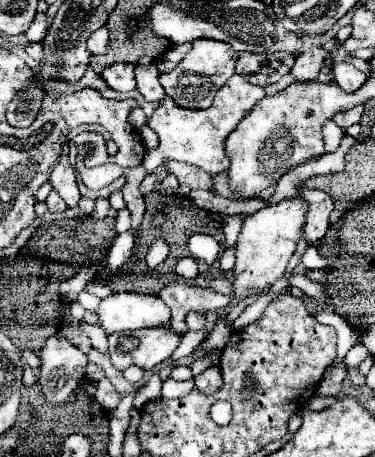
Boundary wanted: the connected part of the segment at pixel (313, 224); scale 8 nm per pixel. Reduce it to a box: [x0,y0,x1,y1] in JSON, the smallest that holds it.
[301,189,333,243]

